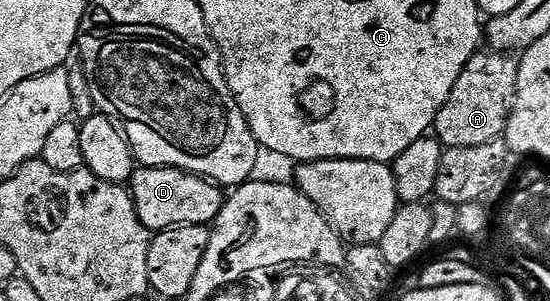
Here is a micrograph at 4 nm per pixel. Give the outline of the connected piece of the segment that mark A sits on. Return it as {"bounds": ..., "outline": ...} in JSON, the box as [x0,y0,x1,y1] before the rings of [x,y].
{"bounds":[433,50,519,148],"outline":[[[480,50],[461,70],[461,78],[449,90],[445,106],[437,110],[433,125],[434,139],[444,148],[457,146],[485,146],[485,142],[500,139],[506,133],[507,123],[515,105],[519,61],[505,52]]]}

